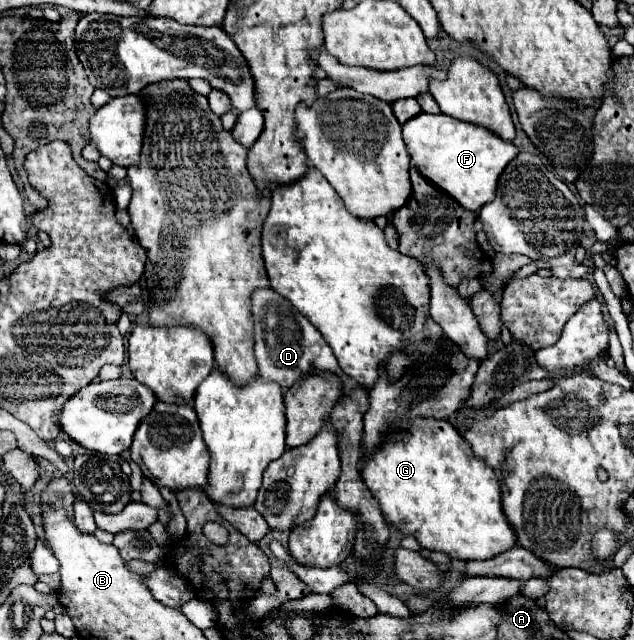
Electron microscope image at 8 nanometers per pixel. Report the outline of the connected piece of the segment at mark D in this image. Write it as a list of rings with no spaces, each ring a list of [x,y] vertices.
[[[259,288],[251,294],[253,302],[253,336],[255,336],[255,358],[261,376],[267,376],[267,380],[279,382],[283,388],[289,388],[297,380],[303,380],[309,374],[315,372],[335,372],[337,360],[329,344],[323,340],[321,332],[309,324],[303,314],[295,310],[293,318],[293,306],[285,306],[285,298],[277,294],[271,288]]]

